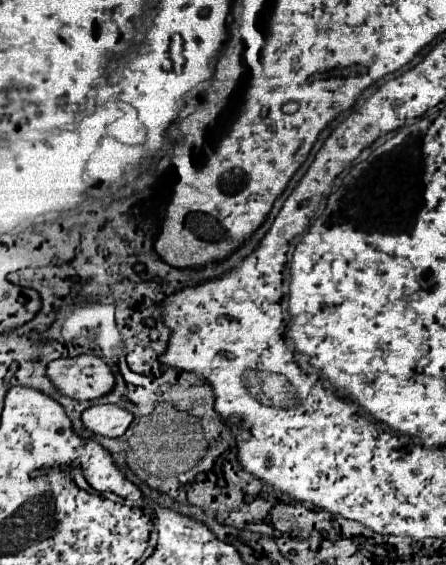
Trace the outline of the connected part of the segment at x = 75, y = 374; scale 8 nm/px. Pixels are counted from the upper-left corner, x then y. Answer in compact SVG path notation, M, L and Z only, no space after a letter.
M93 352L53 360L47 366L47 376L61 390L61 394L75 400L101 398L115 384L111 368Z

